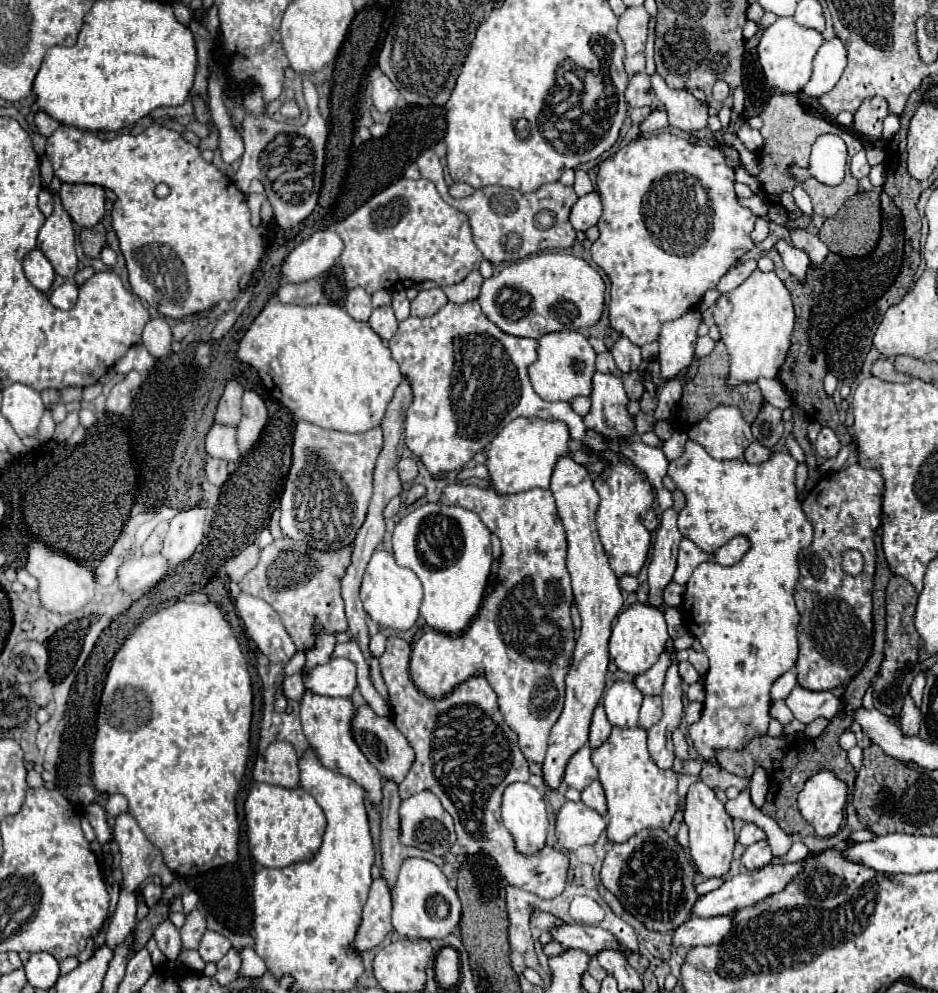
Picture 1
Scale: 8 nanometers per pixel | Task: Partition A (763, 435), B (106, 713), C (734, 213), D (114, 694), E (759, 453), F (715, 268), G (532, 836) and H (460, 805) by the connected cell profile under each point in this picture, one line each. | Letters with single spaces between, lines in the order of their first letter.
A
B D
C F
E
G
H

